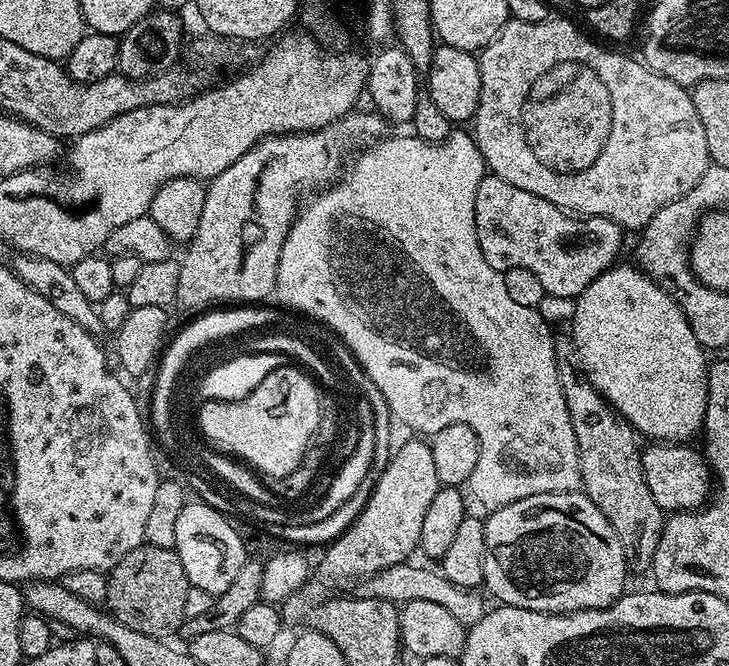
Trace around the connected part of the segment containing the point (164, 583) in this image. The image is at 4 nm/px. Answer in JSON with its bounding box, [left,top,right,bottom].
[107,542,190,640]

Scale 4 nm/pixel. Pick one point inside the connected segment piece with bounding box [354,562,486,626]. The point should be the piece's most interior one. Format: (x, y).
(400, 584)

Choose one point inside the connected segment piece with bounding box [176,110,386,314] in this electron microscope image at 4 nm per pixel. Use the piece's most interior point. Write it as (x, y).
(249, 208)

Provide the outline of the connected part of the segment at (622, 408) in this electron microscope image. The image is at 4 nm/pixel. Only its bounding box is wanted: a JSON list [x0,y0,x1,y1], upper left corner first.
[570,266,709,442]

